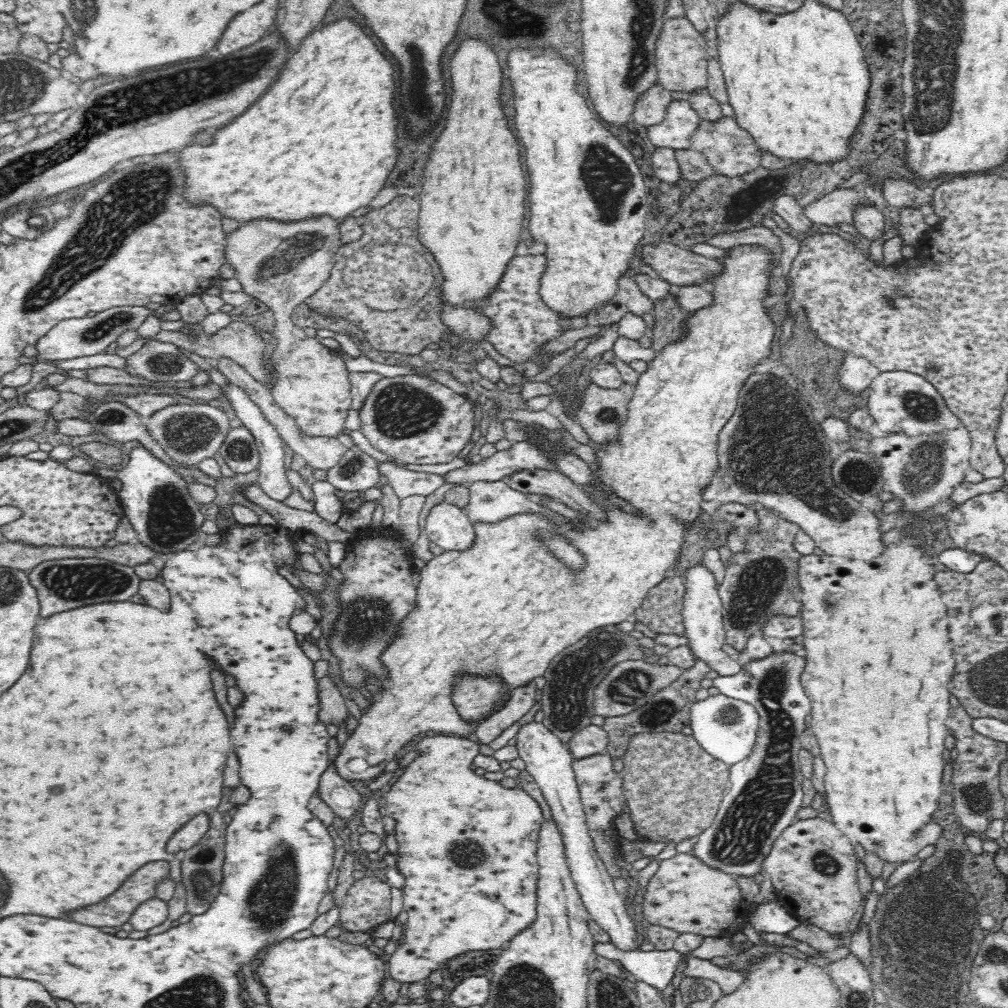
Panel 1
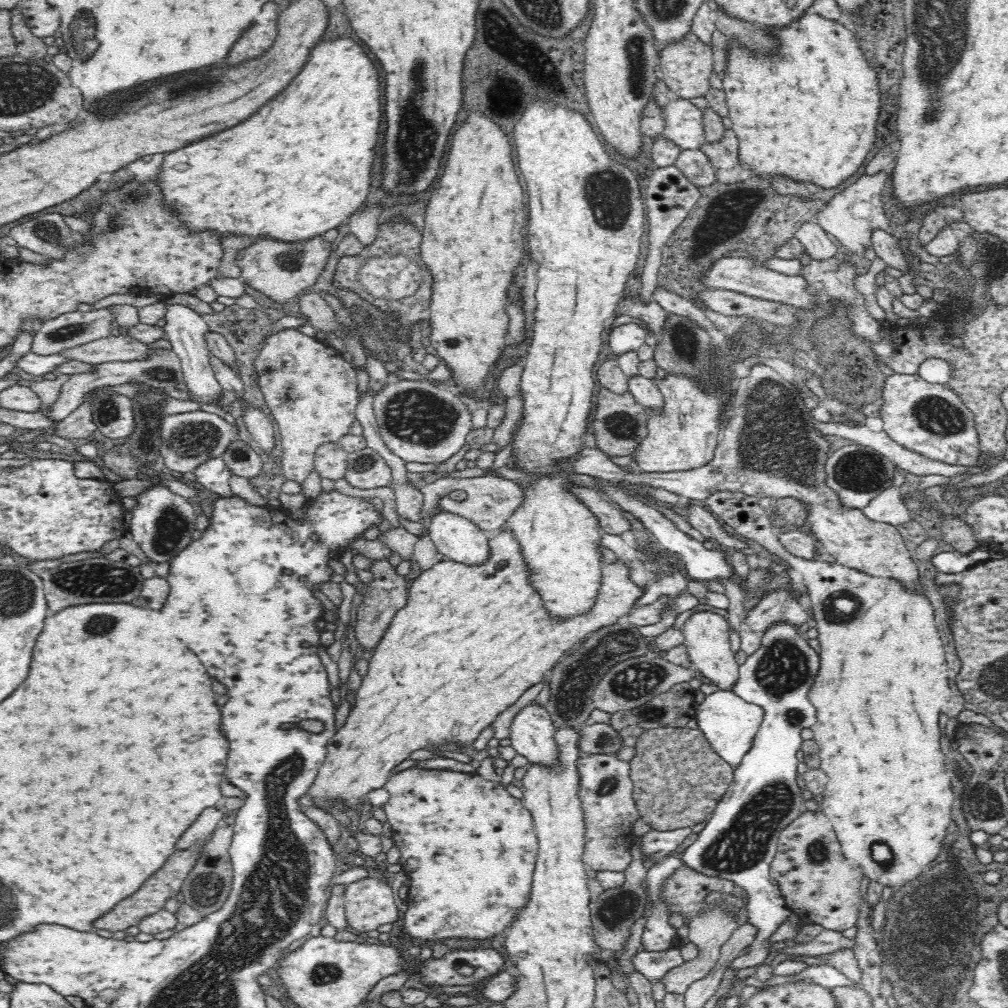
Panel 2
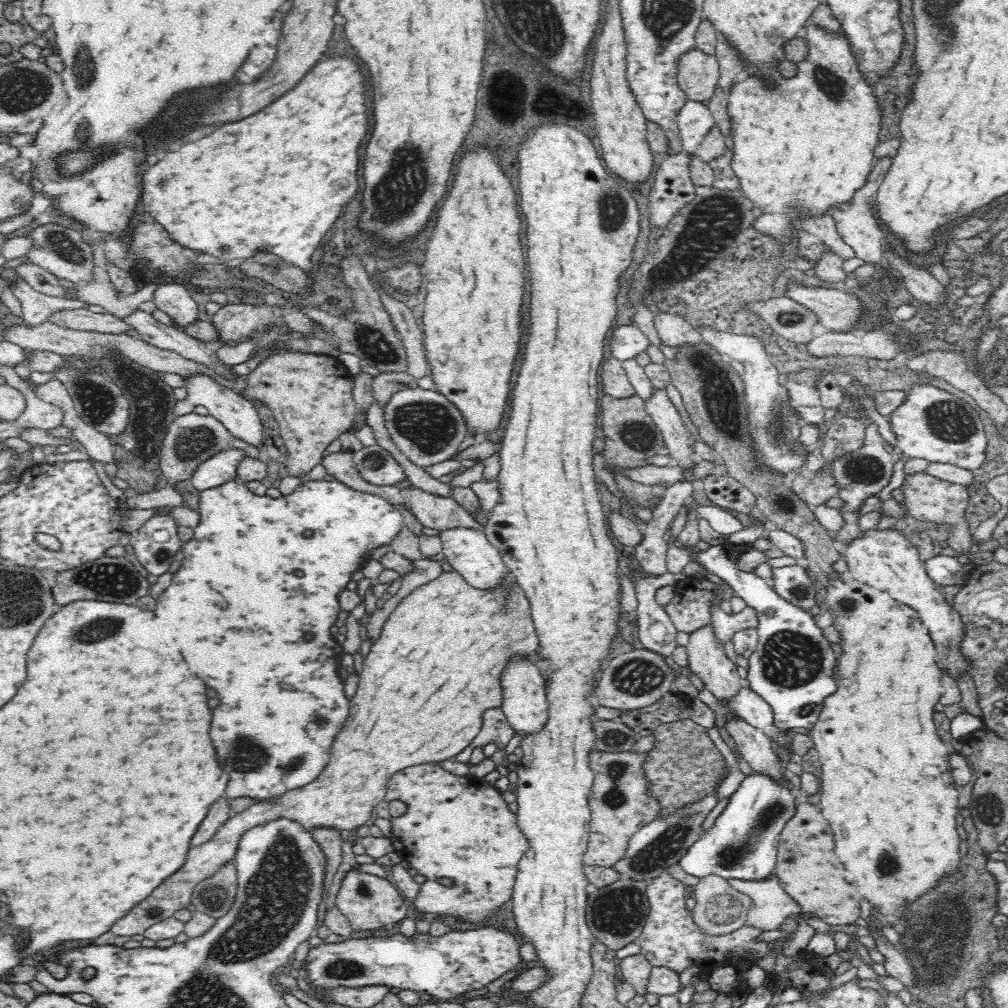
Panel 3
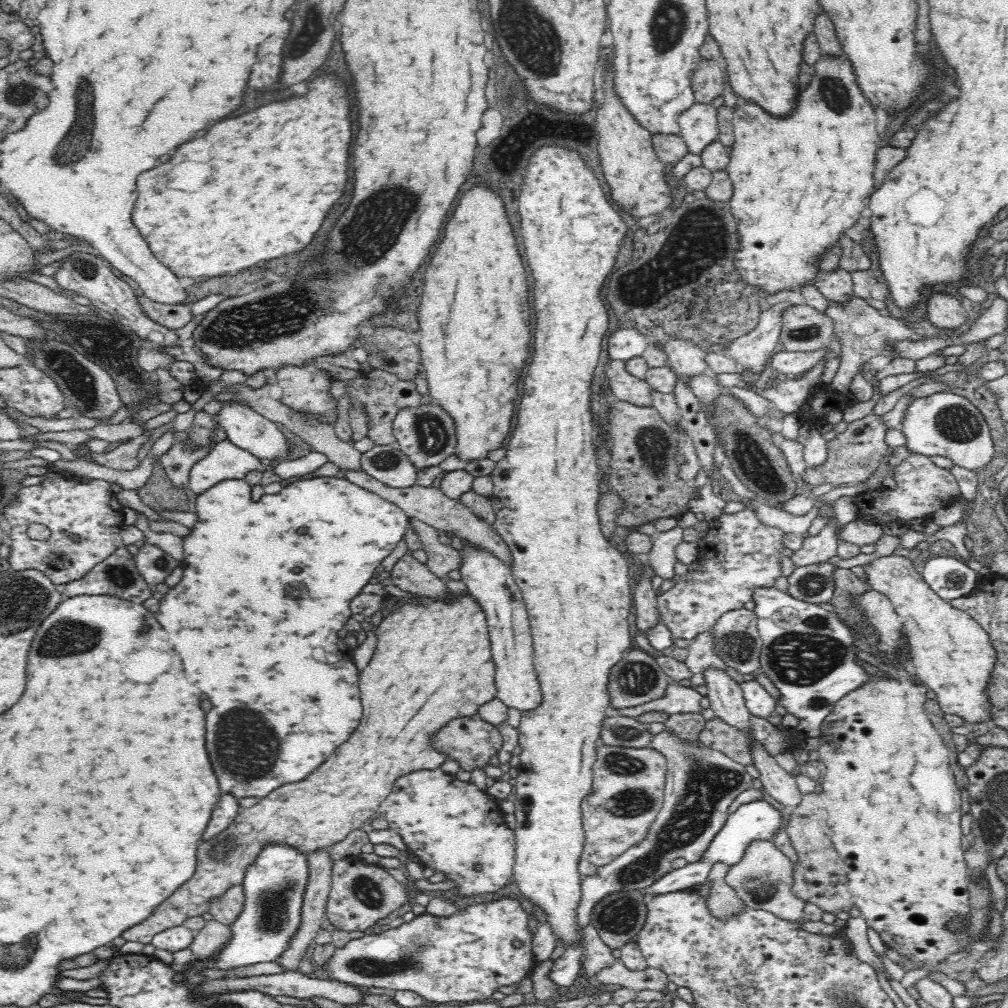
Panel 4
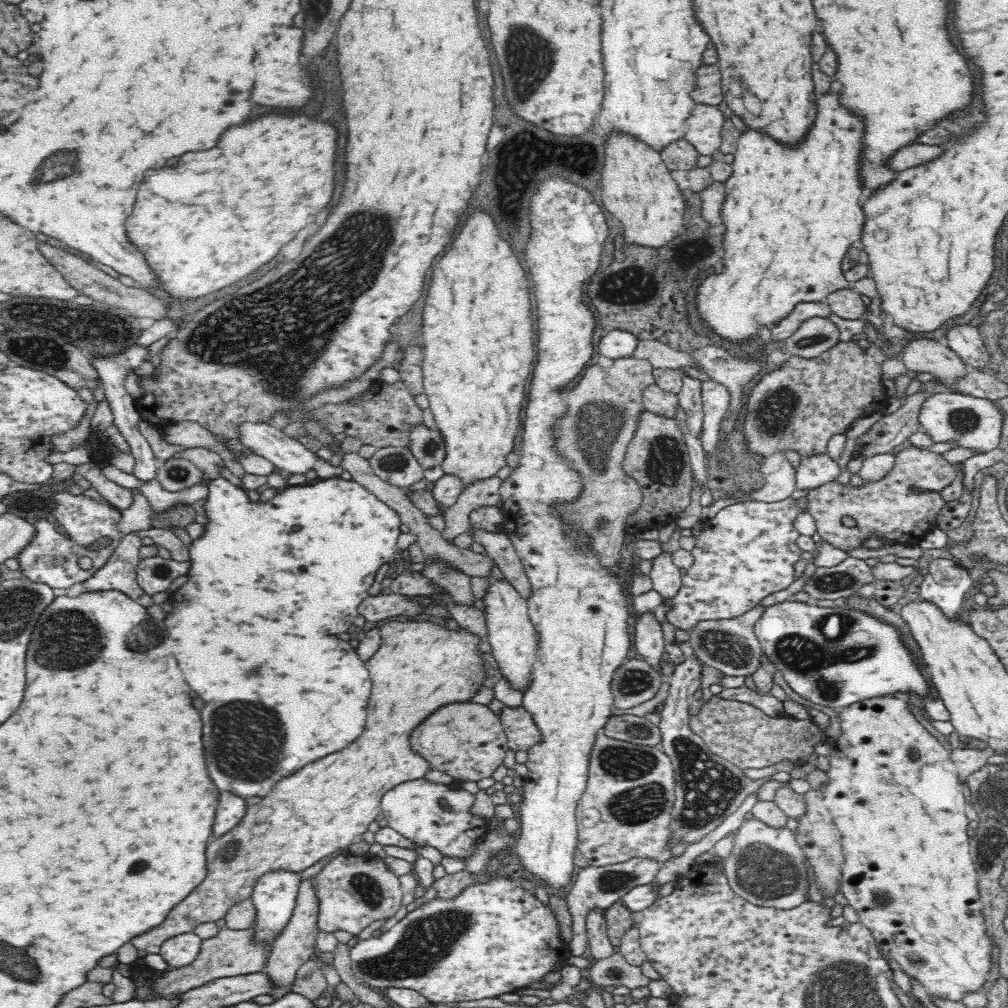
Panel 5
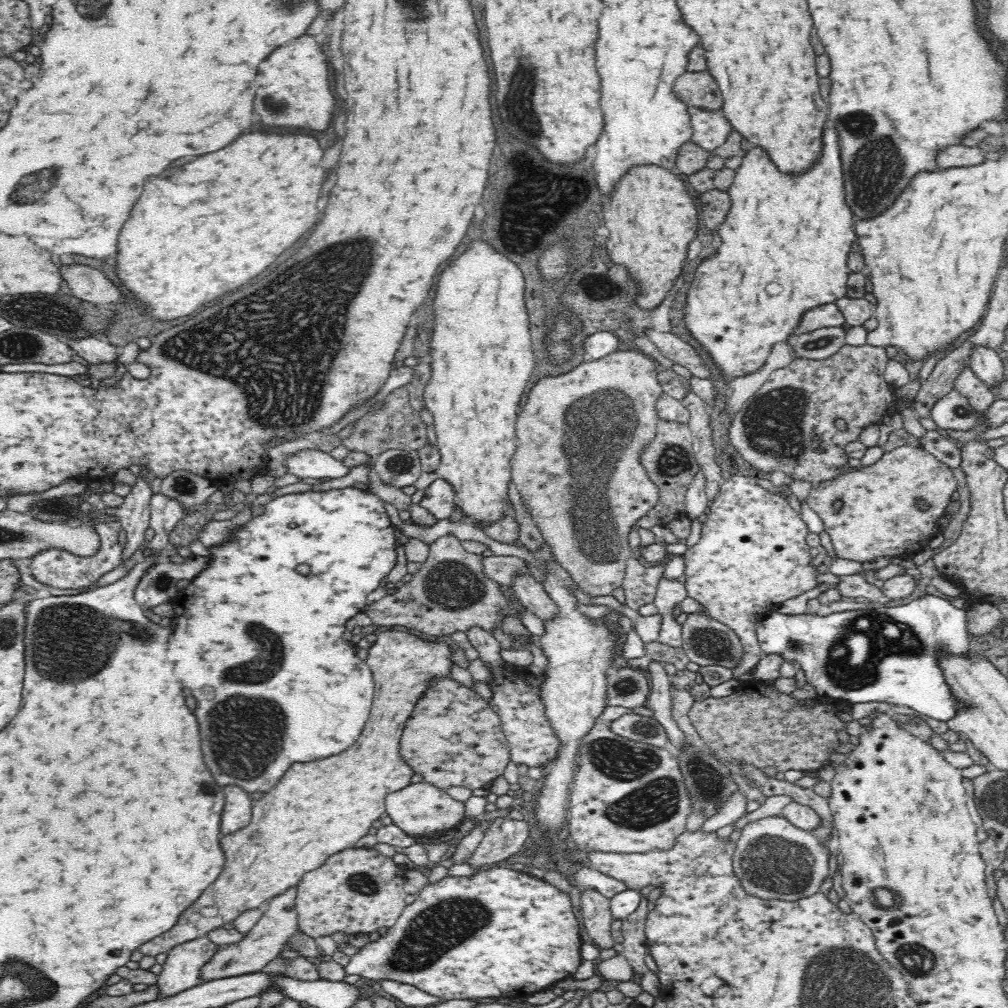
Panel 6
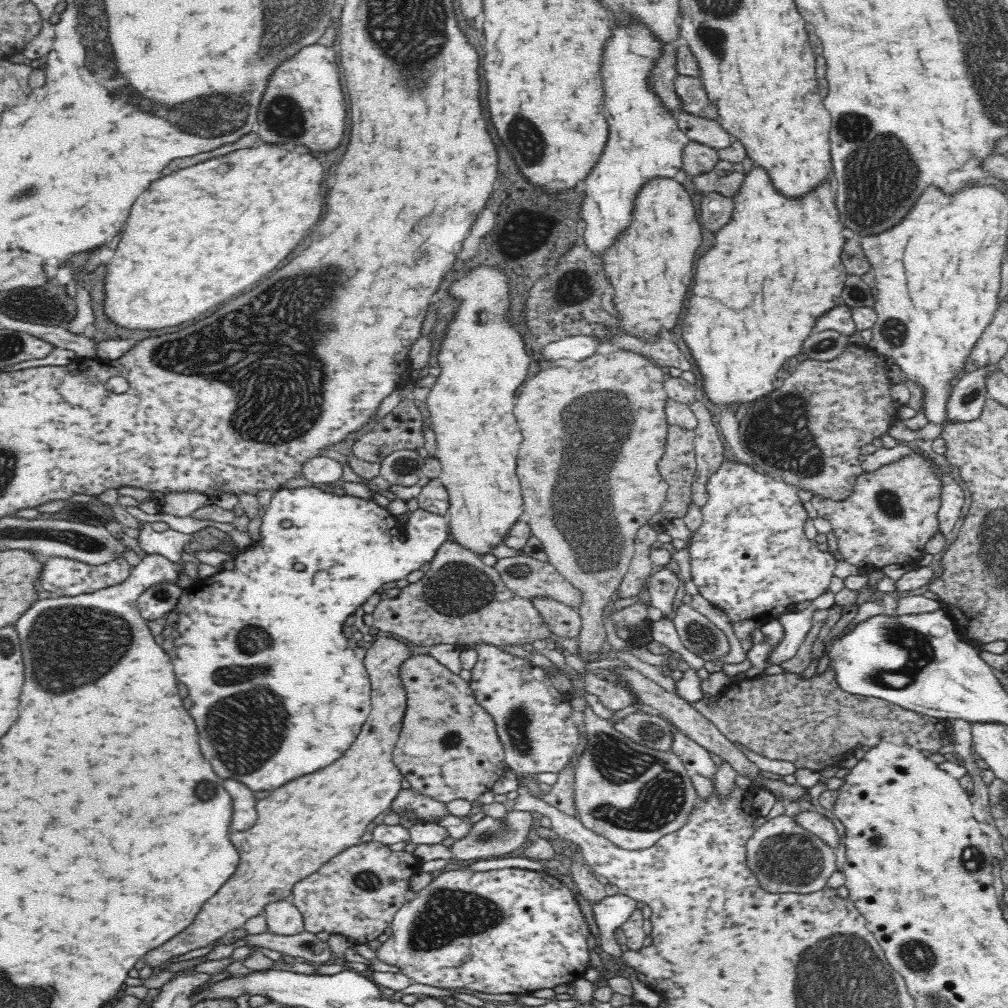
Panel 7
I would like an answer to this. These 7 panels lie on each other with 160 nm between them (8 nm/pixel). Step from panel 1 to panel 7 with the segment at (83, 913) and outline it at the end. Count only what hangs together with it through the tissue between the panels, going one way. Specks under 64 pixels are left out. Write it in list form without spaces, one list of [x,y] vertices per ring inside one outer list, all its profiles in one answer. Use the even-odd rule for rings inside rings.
[[[380,637],[373,640],[372,646],[367,650],[363,659],[371,680],[372,712],[366,724],[362,726],[362,732],[356,738],[356,742],[340,760],[326,766],[324,770],[316,770],[312,774],[294,778],[292,782],[272,792],[269,791],[264,800],[256,800],[255,826],[249,830],[229,833],[230,842],[234,844],[240,858],[236,872],[219,889],[219,892],[208,900],[208,904],[202,906],[202,910],[198,912],[198,916],[186,930],[182,930],[180,934],[176,934],[176,938],[172,938],[170,942],[146,954],[144,958],[146,965],[160,970],[168,964],[170,958],[213,944],[226,937],[227,933],[230,934],[234,928],[243,928],[244,922],[249,918],[262,915],[267,904],[290,898],[294,886],[300,880],[318,871],[328,860],[344,850],[362,842],[361,838],[371,829],[373,820],[384,810],[391,808],[391,802],[400,792],[400,782],[404,779],[393,761],[393,750],[399,739],[407,709],[407,692],[400,678],[401,666],[413,656],[410,645],[406,641],[402,642],[392,637]]]

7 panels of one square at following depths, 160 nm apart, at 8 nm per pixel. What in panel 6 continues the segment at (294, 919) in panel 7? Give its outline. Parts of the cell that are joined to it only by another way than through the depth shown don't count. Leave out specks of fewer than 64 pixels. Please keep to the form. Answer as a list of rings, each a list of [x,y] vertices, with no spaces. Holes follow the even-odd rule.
[[[295,885],[270,902],[268,910],[263,912],[262,918],[254,924],[254,928],[250,932],[244,934],[244,938],[240,942],[218,945],[219,948],[214,957],[210,958],[200,969],[202,982],[259,973],[272,960],[275,960],[285,948],[285,943],[289,938],[300,931],[295,909],[296,896],[298,896],[298,886]]]

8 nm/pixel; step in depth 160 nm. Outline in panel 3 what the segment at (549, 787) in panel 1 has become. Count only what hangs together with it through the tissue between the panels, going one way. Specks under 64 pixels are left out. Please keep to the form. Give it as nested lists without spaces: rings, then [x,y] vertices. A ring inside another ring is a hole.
[[[514,657],[504,669],[501,686],[503,687],[503,701],[500,707],[512,727],[513,734],[517,733],[524,738],[526,735],[542,731],[549,717],[550,704],[544,687],[541,666],[530,659]]]

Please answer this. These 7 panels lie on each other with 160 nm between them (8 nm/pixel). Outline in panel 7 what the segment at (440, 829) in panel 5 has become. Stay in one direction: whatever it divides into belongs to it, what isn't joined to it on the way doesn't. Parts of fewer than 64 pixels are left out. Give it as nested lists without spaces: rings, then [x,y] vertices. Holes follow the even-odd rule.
[[[412,787],[400,789],[396,798],[391,802],[391,809],[398,816],[411,812],[418,823],[437,823],[450,815],[446,802],[426,796]]]

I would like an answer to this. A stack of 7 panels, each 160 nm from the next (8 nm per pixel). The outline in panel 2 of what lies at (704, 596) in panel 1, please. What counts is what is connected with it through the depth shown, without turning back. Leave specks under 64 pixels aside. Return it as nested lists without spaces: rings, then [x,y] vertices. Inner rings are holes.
[[[696,610],[684,624],[682,634],[684,635],[684,646],[694,669],[702,673],[702,676],[710,678],[720,690],[728,690],[738,680],[739,665],[734,659],[734,652],[728,640],[728,624],[720,614],[712,610]]]

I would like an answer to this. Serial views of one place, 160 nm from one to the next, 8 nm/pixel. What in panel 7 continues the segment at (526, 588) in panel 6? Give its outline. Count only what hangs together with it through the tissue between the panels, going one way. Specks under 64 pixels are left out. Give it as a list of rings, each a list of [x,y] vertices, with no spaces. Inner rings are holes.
[[[536,596],[536,598],[530,598],[530,602],[541,614],[541,618],[551,632],[564,638],[579,636],[582,622],[577,609],[549,596]]]

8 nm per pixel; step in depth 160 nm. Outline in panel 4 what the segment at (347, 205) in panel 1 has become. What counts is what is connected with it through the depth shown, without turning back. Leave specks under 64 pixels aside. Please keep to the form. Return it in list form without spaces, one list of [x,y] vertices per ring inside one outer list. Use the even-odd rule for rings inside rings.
[[[322,74],[308,82],[304,96],[274,102],[256,112],[214,124],[202,138],[180,146],[166,164],[140,174],[140,196],[132,214],[134,226],[140,228],[156,258],[179,278],[198,280],[241,274],[265,261],[304,250],[320,230],[330,206],[344,192],[352,146],[350,112],[342,80],[334,74]]]

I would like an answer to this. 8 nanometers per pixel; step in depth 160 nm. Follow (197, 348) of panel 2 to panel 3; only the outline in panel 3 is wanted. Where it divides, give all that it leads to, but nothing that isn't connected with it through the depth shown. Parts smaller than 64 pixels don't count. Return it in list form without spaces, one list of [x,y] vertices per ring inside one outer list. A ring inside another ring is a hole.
[[[158,280],[156,283],[159,283],[159,287],[154,293],[153,301],[157,308],[172,319],[172,326],[185,332],[188,325],[193,325],[198,320],[198,305],[190,297],[186,285],[170,280]],[[195,373],[186,377],[185,386],[187,395],[184,400],[176,402],[174,413],[176,417],[184,414],[192,413],[197,406],[203,406],[208,409],[210,416],[217,418],[224,427],[226,427],[232,436],[242,438],[244,442],[252,444],[252,446],[260,446],[264,440],[264,432],[262,431],[262,422],[258,417],[259,412],[254,409],[250,401],[238,395],[230,387],[220,382],[214,377],[206,375],[206,373]]]

